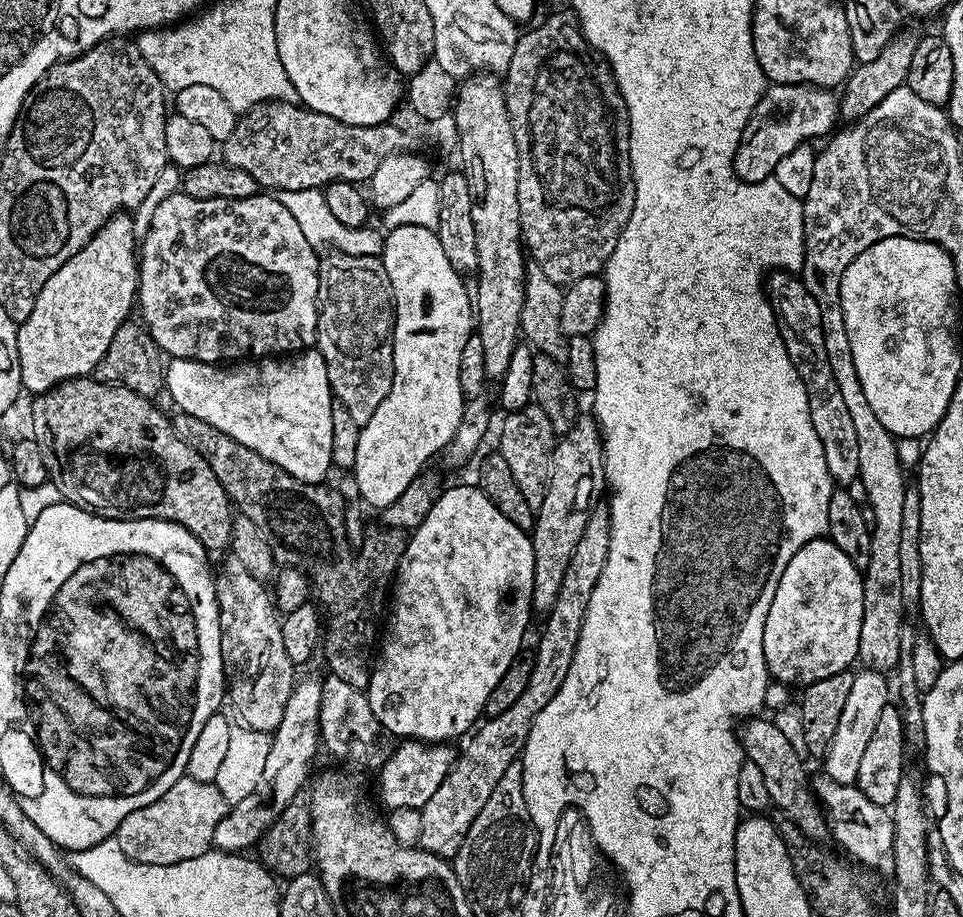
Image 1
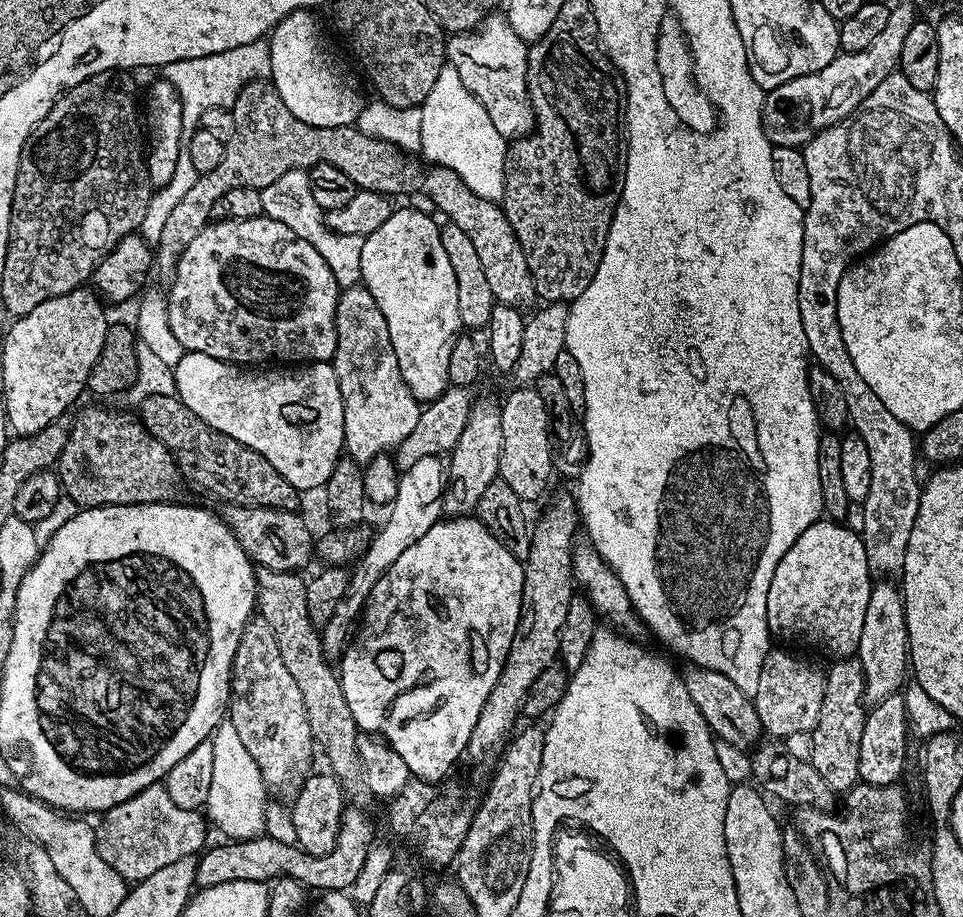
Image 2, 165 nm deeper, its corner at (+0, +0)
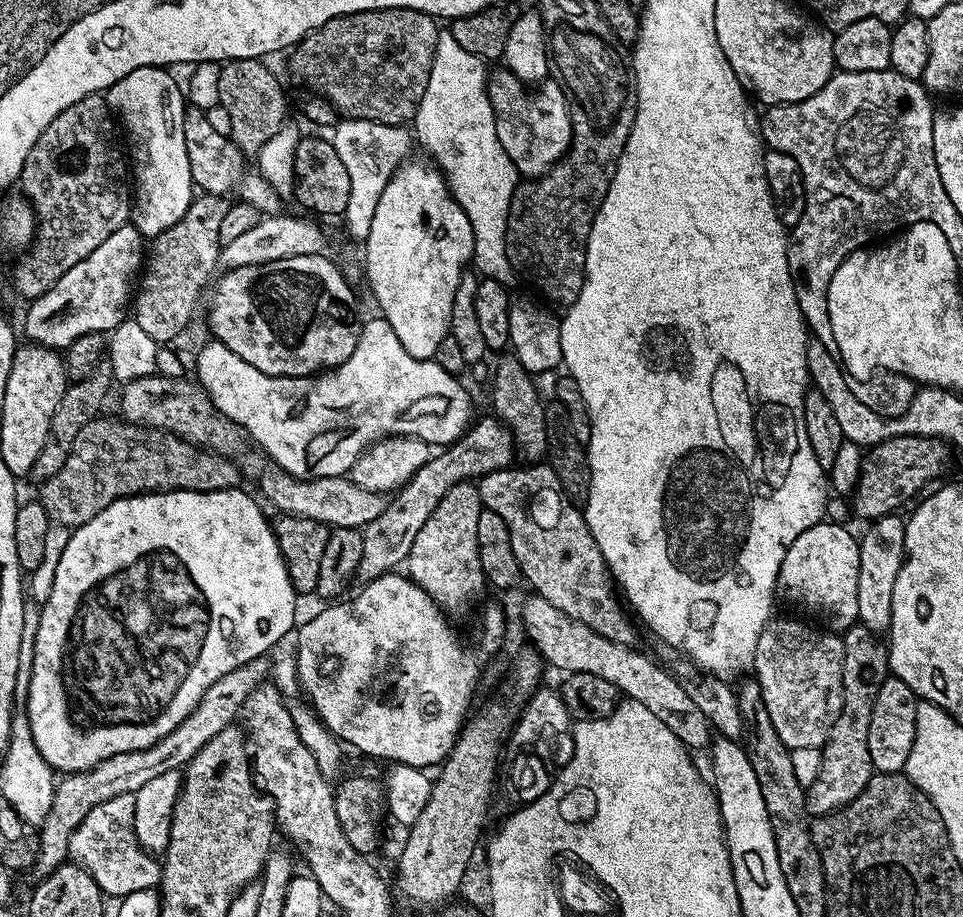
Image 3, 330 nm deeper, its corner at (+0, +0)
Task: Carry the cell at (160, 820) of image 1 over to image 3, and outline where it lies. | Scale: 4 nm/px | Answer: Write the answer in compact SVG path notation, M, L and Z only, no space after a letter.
M122 794L94 806L94 810L82 818L70 838L69 857L92 875L94 882L98 882L101 892L108 898L123 898L134 894L134 890L156 888L160 883L161 861L140 847L136 832L132 829L135 805L135 795Z

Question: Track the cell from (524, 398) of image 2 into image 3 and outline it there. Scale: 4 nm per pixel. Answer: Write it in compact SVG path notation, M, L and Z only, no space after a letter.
M504 354L497 360L500 361L497 362L496 373L492 376L491 411L499 416L501 422L510 430L521 461L543 461L550 447L548 420L544 417L544 404L540 401L540 392L532 381L535 380L533 373L528 372L522 366L522 362L518 362L515 354Z

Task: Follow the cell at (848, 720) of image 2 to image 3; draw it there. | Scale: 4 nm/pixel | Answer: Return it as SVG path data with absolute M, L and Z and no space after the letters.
M855 623L842 636L842 710L820 749L820 769L818 778L805 791L806 810L809 817L825 816L837 812L842 806L854 802L858 794L870 782L874 774L870 762L870 714L874 714L874 698L882 682L888 679L888 645L877 633L870 631L865 624Z

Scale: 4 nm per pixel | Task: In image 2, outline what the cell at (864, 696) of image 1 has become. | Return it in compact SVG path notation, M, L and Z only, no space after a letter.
M873 583L872 593L866 606L866 622L862 622L858 658L862 662L862 674L866 678L864 699L869 705L897 695L905 687L904 679L909 679L910 676L904 597L901 589L897 585L895 588L892 584L895 583Z

